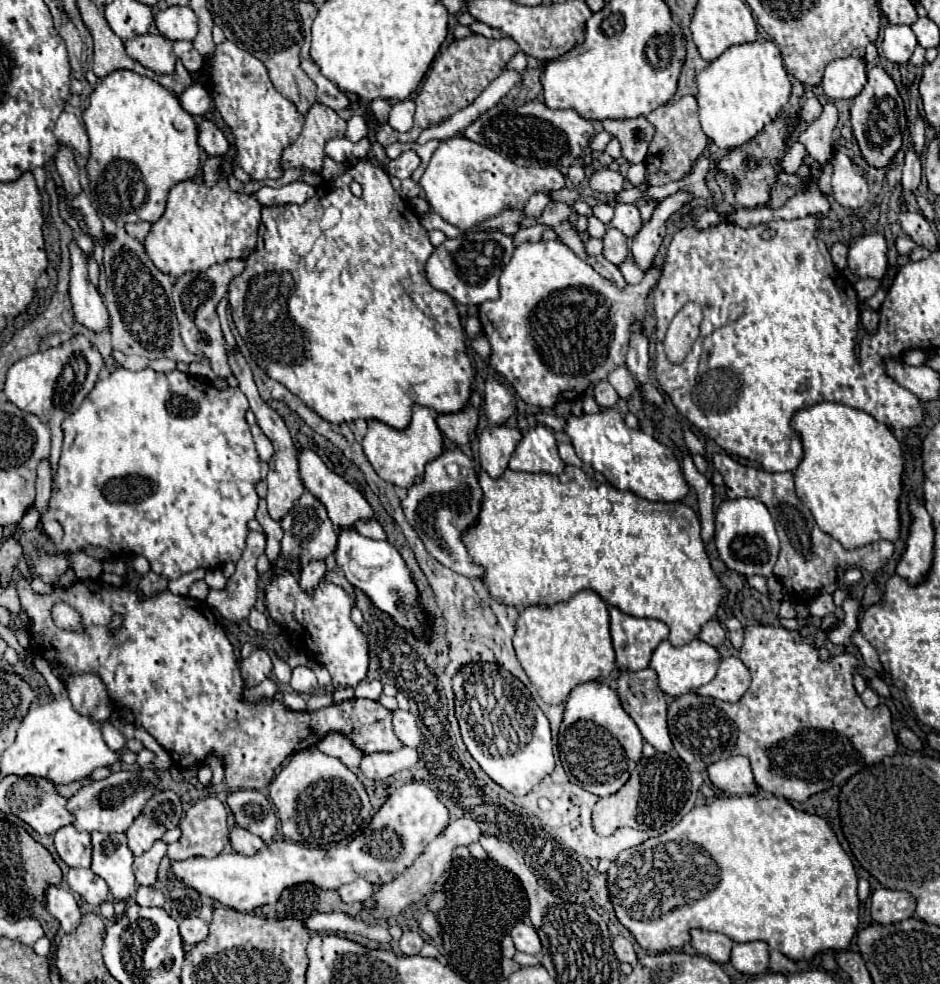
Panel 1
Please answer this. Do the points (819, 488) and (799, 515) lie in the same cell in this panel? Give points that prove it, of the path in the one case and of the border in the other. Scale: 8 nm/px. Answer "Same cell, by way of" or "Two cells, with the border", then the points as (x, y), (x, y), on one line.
Two cells, with the border (792, 473), (795, 491), (800, 502), (814, 515), (814, 520), (822, 532), (832, 536), (846, 550), (855, 550), (880, 540)

